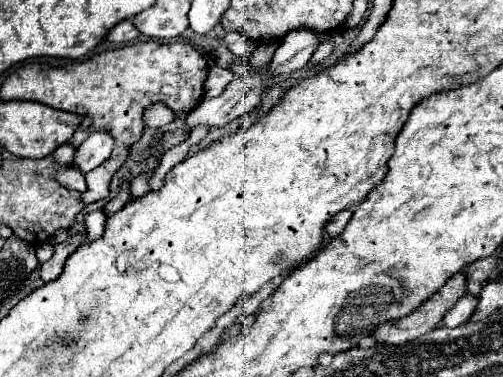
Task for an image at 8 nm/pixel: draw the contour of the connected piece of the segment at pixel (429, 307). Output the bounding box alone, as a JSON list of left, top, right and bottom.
[372,273,466,345]

